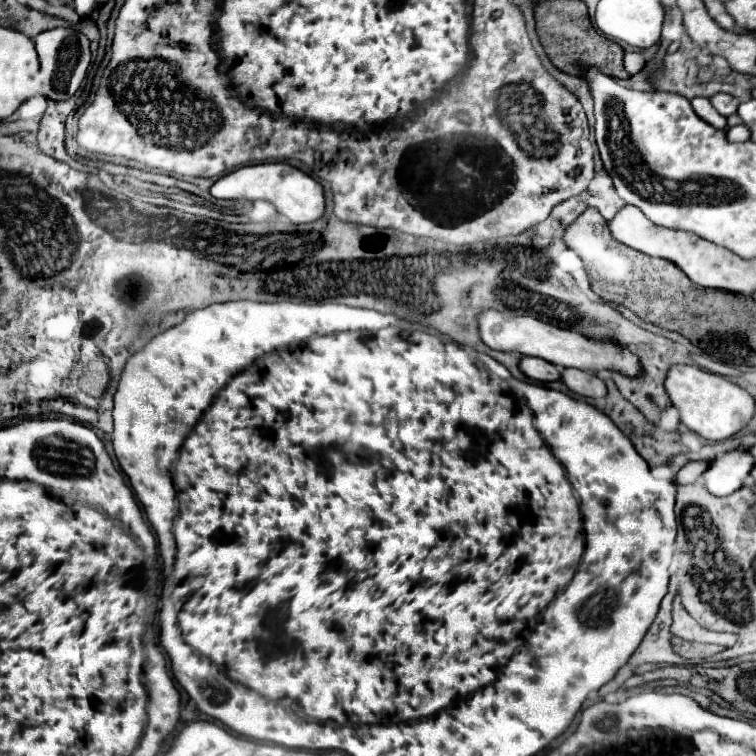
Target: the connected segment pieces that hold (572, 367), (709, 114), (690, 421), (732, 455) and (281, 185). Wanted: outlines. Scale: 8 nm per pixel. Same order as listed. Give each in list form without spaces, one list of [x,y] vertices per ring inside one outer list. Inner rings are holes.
[[[483,310],[477,316],[477,324],[479,324],[479,336],[481,340],[491,348],[491,350],[499,350],[499,352],[519,352],[523,356],[537,356],[543,358],[547,362],[551,362],[561,370],[561,382],[575,394],[581,396],[591,396],[591,398],[601,398],[607,394],[607,388],[603,384],[603,380],[593,374],[593,372],[603,372],[603,370],[617,370],[629,376],[637,376],[641,374],[641,366],[637,356],[633,354],[633,350],[621,348],[615,342],[609,340],[591,340],[585,338],[577,332],[571,330],[563,330],[557,328],[553,324],[547,324],[543,320],[537,320],[533,316],[515,316],[515,318],[507,318],[497,310]]]
[[[693,98],[693,100],[691,100],[691,106],[693,106],[695,114],[697,114],[701,120],[705,120],[707,124],[711,124],[713,128],[723,130],[723,128],[727,126],[727,120],[711,106],[711,102],[709,102],[707,98]]]
[[[673,364],[669,368],[669,374],[665,376],[665,390],[669,394],[671,404],[679,410],[681,422],[689,430],[711,442],[727,440],[729,436],[737,434],[755,414],[755,400],[747,390],[733,384],[725,376],[699,370],[699,366]]]
[[[735,448],[709,462],[709,468],[703,472],[703,482],[711,494],[729,496],[745,484],[753,464],[755,458],[749,450]]]
[[[265,162],[257,166],[243,166],[223,178],[219,178],[211,186],[211,196],[223,200],[267,200],[271,202],[279,214],[283,214],[293,224],[307,224],[315,222],[325,214],[325,194],[323,186],[313,180],[309,174],[293,168],[285,162]]]

